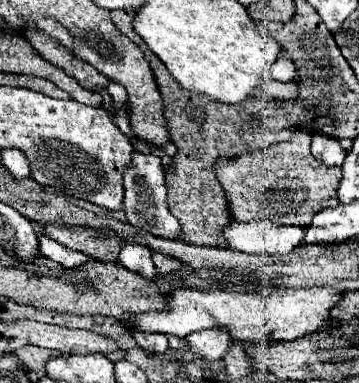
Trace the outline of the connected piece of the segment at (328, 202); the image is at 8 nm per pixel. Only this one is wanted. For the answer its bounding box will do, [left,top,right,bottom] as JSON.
[215,131,343,227]

